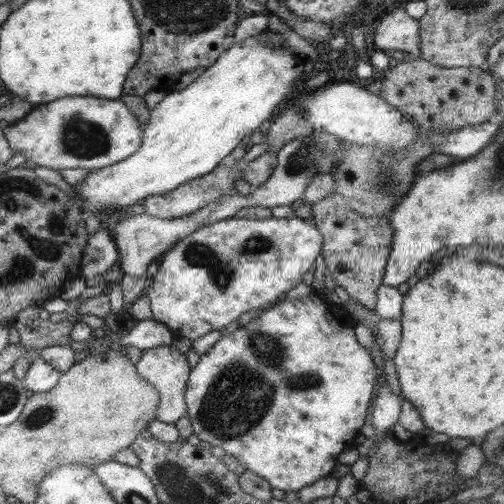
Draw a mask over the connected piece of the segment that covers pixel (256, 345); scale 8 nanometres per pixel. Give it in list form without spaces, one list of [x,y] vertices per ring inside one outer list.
[[[312,290],[307,296],[298,300],[285,298],[284,302],[278,302],[276,306],[262,311],[252,322],[230,334],[222,335],[206,354],[200,356],[200,361],[192,369],[187,382],[187,419],[192,425],[192,434],[204,442],[209,442],[212,447],[224,449],[226,455],[236,458],[245,470],[255,472],[267,479],[273,489],[286,492],[299,491],[309,484],[314,484],[322,476],[330,475],[332,468],[338,462],[338,456],[345,452],[346,448],[356,447],[356,436],[360,434],[360,428],[367,424],[370,398],[378,382],[372,355],[357,341],[355,326],[356,322],[350,320],[350,314],[342,312],[338,305],[332,303],[324,294]]]

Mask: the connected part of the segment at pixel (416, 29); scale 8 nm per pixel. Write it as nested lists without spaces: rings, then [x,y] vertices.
[[[406,11],[405,12],[392,12],[388,14],[382,24],[376,30],[374,36],[374,48],[378,51],[385,51],[391,53],[395,50],[402,50],[402,52],[409,52],[411,57],[421,56],[421,36],[420,36],[420,23],[412,18]]]

